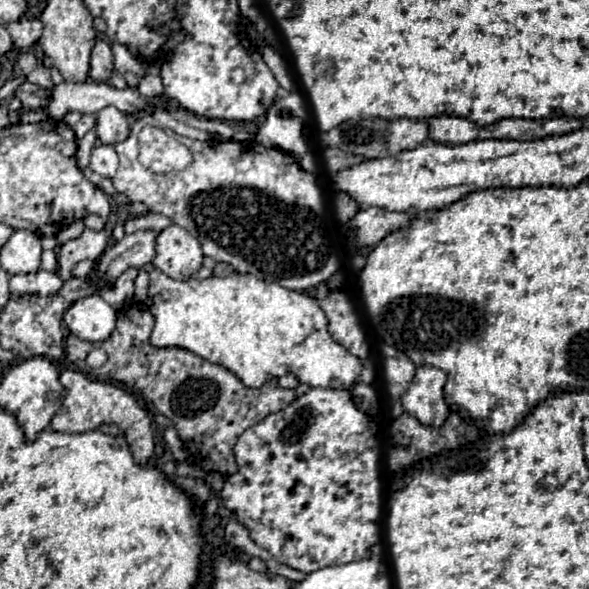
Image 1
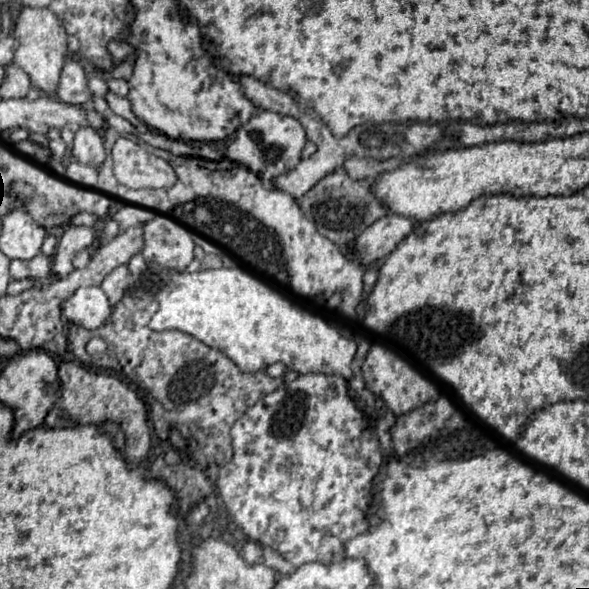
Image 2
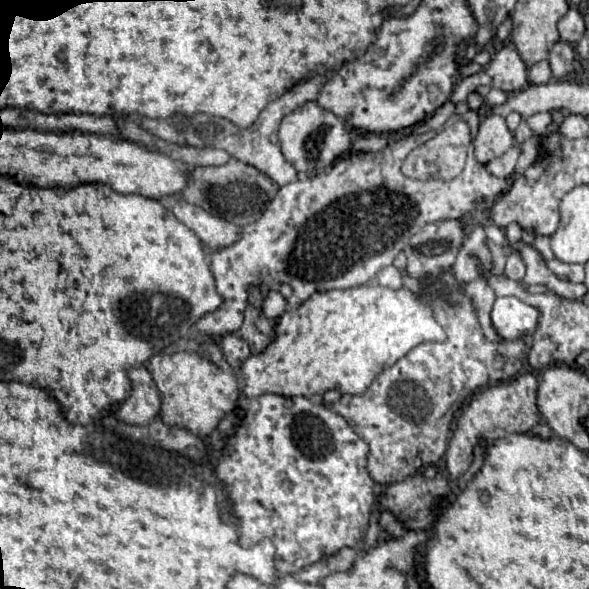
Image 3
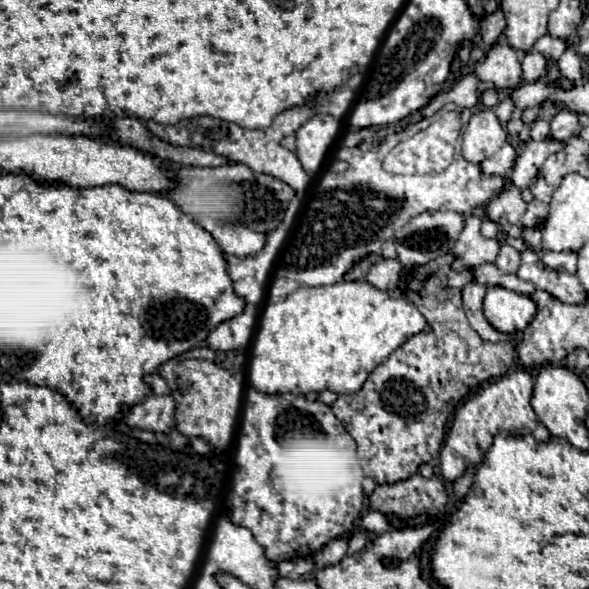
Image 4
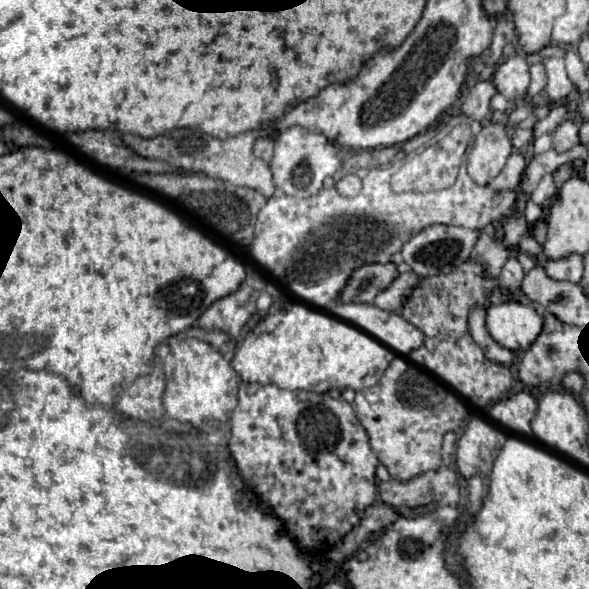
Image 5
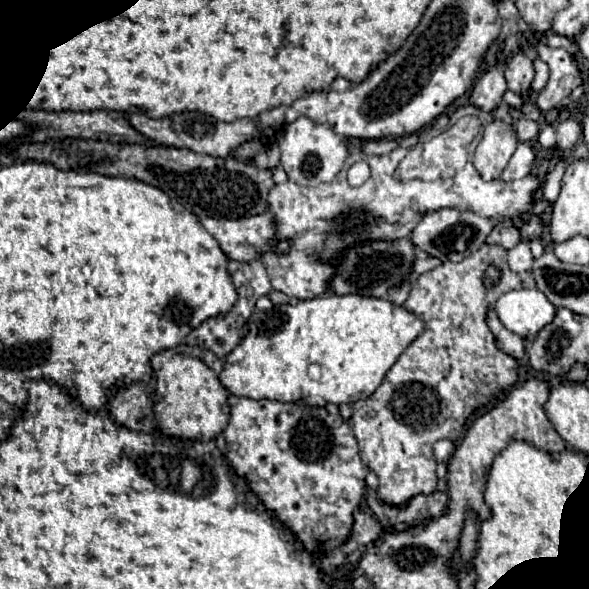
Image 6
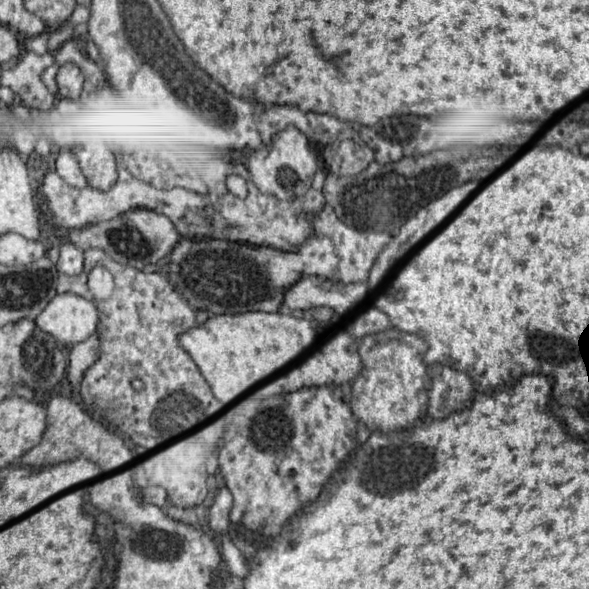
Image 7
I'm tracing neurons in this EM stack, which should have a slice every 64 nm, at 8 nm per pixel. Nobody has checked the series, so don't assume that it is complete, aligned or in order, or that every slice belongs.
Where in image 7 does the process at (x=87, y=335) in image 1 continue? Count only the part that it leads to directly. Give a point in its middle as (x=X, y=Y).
(x=70, y=319)

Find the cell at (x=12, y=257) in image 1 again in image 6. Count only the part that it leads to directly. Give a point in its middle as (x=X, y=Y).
(x=582, y=210)

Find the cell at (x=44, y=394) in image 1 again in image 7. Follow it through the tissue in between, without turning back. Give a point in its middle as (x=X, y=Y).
(x=15, y=426)

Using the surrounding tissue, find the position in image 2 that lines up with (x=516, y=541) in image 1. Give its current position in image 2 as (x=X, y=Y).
(x=544, y=519)

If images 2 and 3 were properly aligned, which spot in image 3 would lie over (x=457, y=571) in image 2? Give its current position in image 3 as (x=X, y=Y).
(x=139, y=584)

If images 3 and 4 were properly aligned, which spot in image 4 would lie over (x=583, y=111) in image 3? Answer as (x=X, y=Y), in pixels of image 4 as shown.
(x=575, y=108)

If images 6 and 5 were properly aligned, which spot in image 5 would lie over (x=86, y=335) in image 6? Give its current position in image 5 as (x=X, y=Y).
(x=94, y=323)

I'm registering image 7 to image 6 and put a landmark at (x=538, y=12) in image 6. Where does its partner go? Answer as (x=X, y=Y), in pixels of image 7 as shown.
(x=53, y=17)

